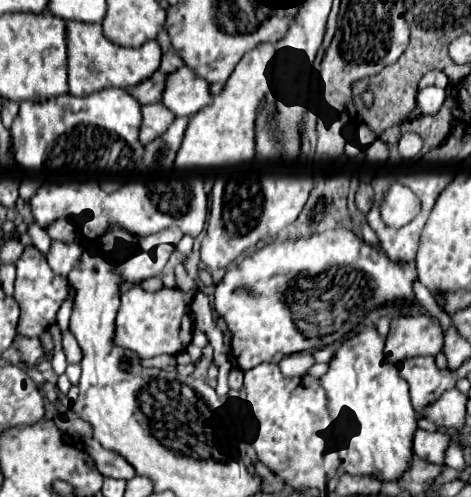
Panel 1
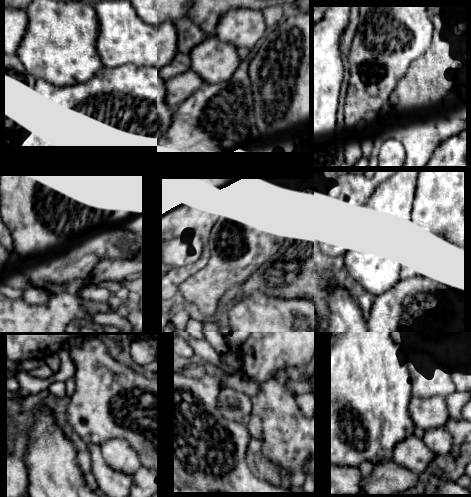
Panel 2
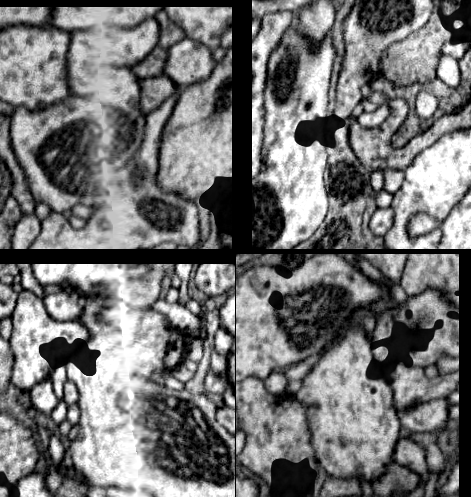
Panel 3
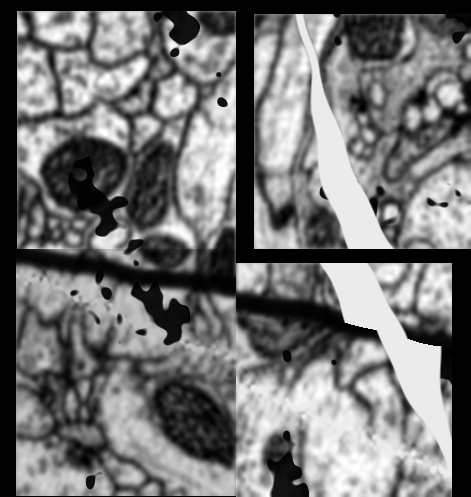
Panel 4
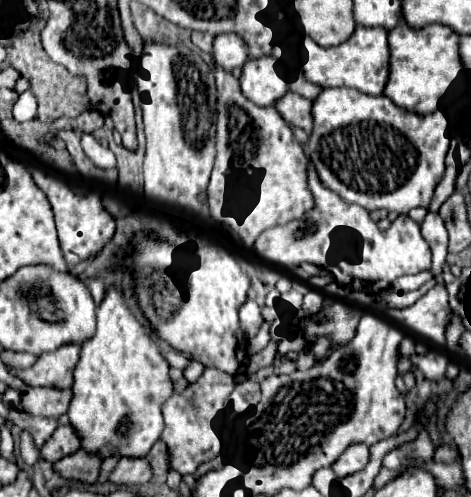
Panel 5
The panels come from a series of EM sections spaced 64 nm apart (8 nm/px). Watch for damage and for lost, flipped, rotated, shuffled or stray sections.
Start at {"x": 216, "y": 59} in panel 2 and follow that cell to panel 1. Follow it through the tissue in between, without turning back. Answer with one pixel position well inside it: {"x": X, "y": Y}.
{"x": 186, "y": 94}

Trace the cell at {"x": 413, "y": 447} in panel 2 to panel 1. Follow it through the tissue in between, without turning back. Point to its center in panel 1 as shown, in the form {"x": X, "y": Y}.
{"x": 431, "y": 446}

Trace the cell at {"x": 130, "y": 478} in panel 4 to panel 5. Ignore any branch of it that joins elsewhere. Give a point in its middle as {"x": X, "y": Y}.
{"x": 352, "y": 461}

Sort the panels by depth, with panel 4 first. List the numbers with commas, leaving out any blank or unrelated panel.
4, 1, 3, 5, 2

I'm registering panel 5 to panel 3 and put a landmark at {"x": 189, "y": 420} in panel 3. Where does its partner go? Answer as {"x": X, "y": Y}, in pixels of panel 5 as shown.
{"x": 286, "y": 403}

